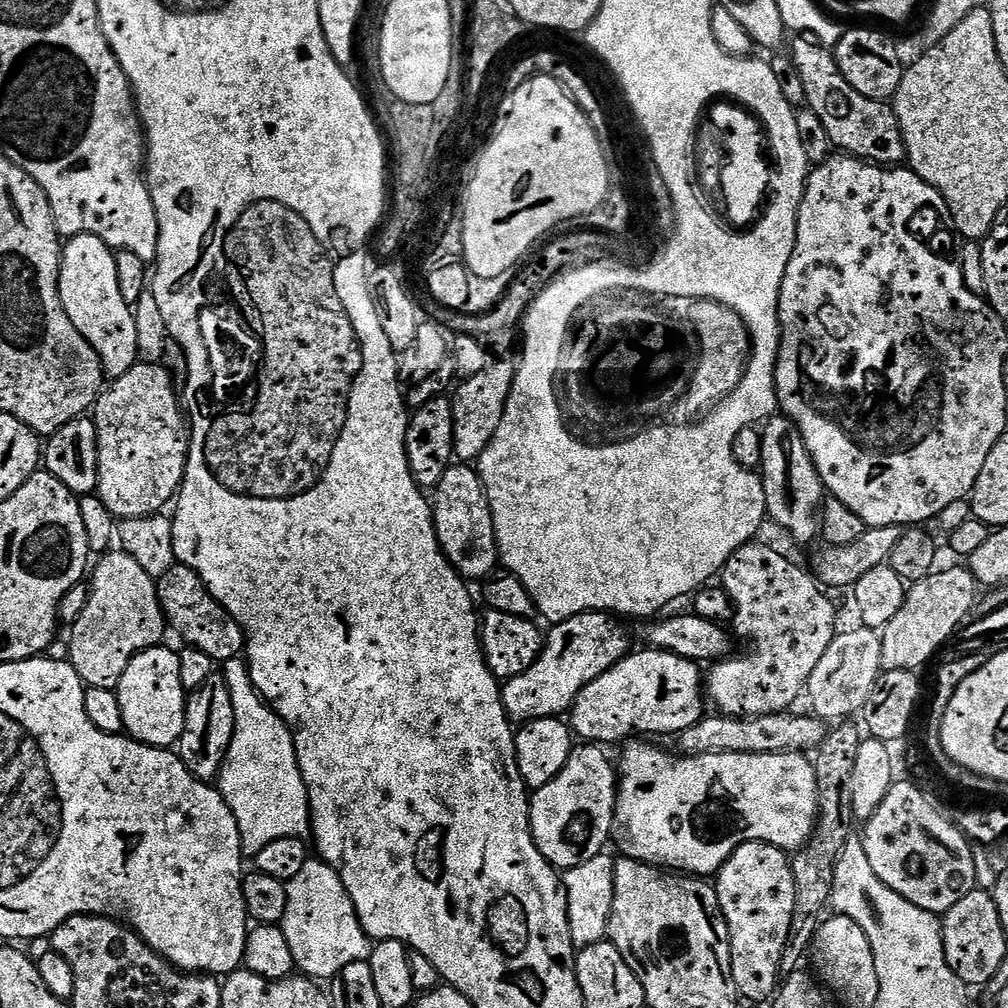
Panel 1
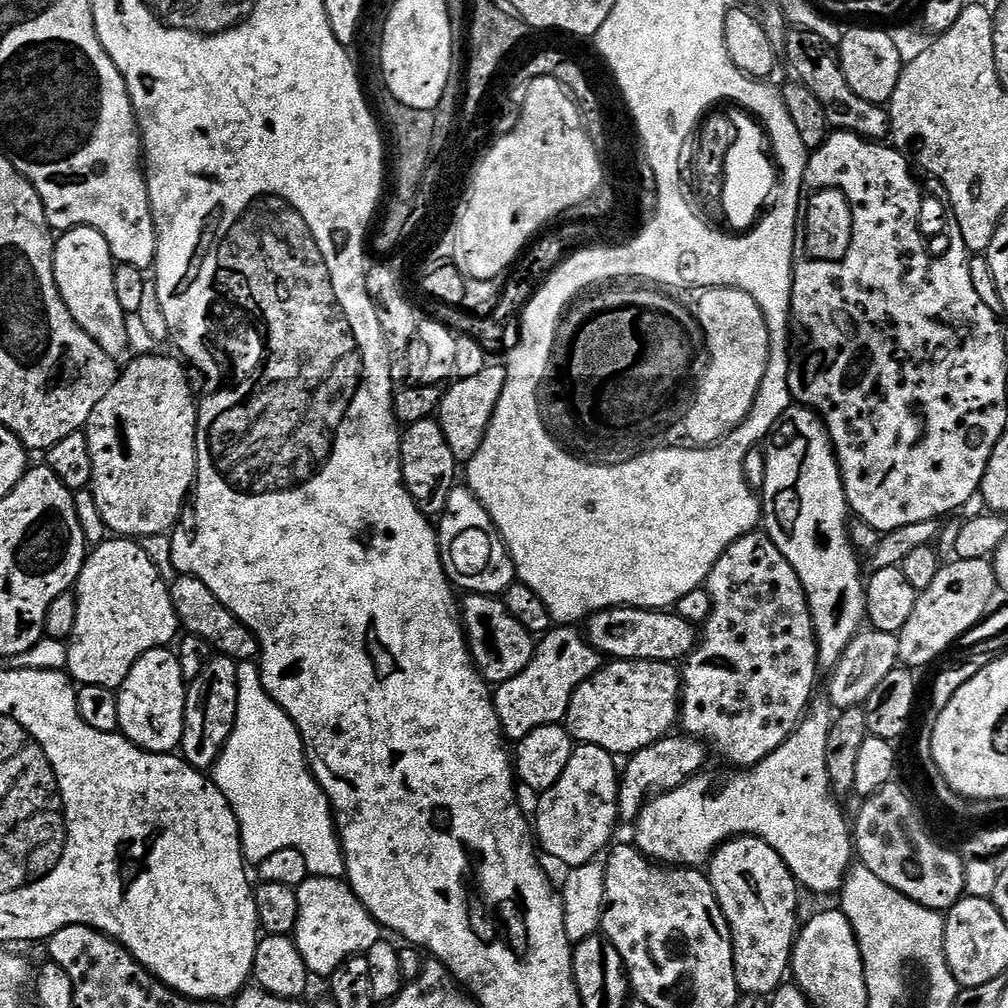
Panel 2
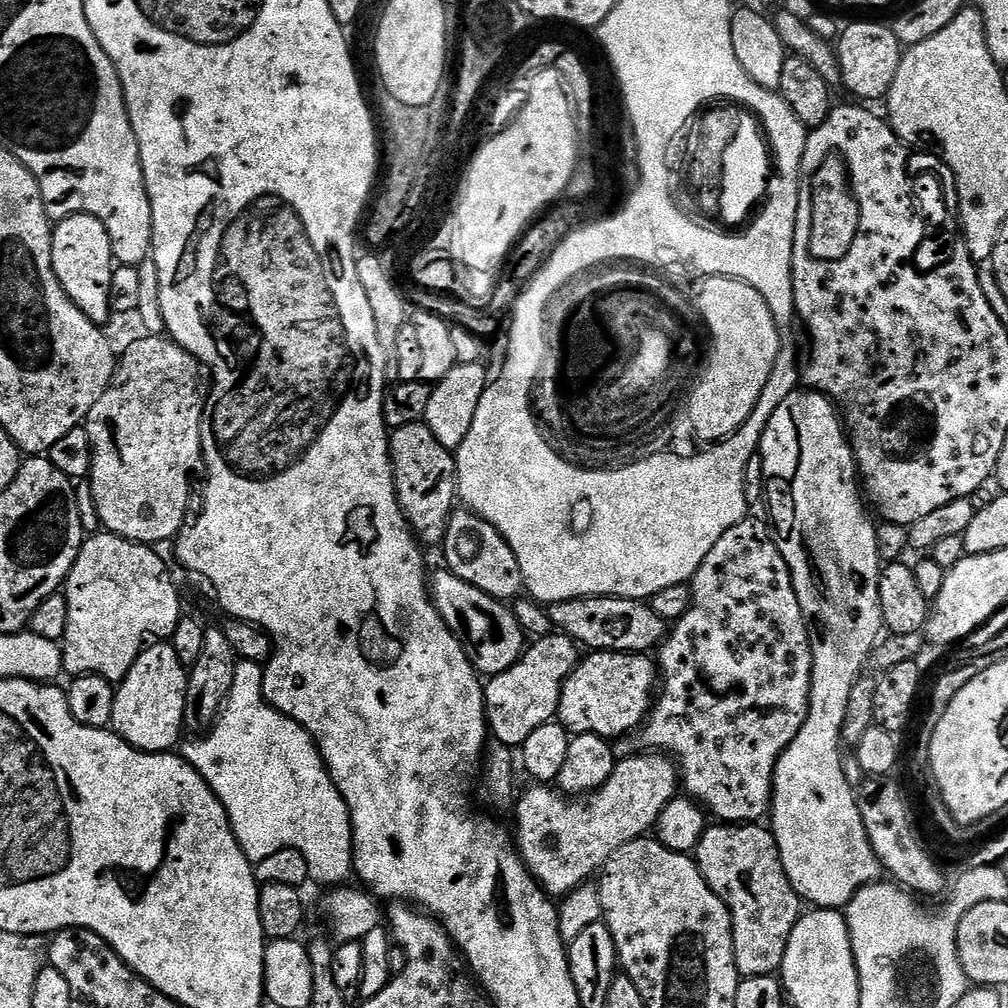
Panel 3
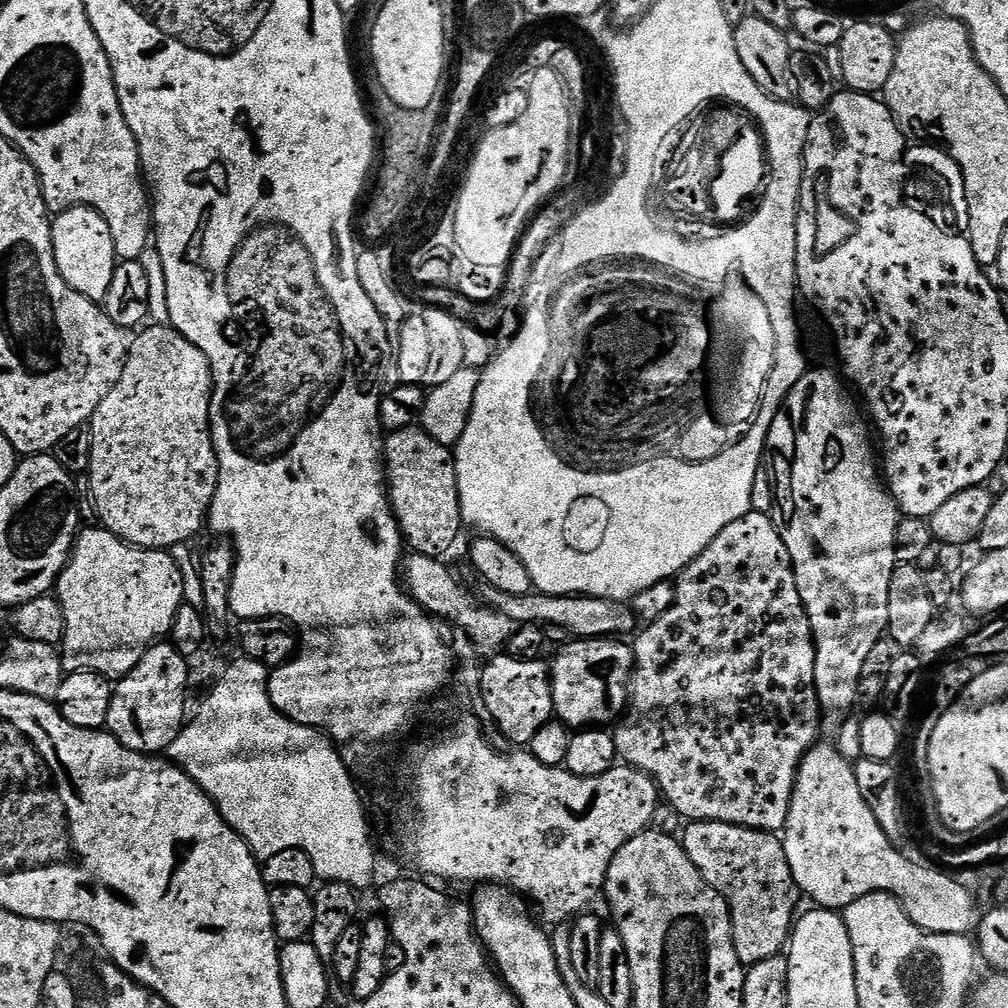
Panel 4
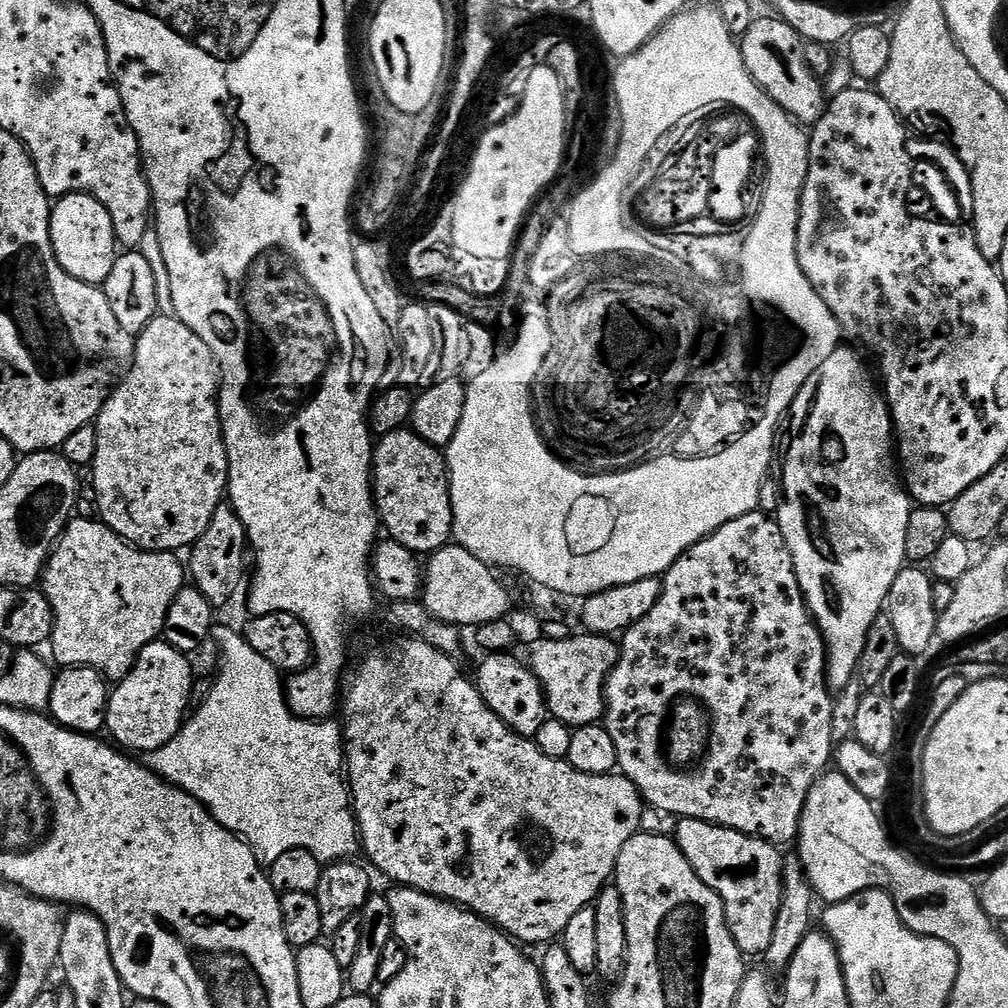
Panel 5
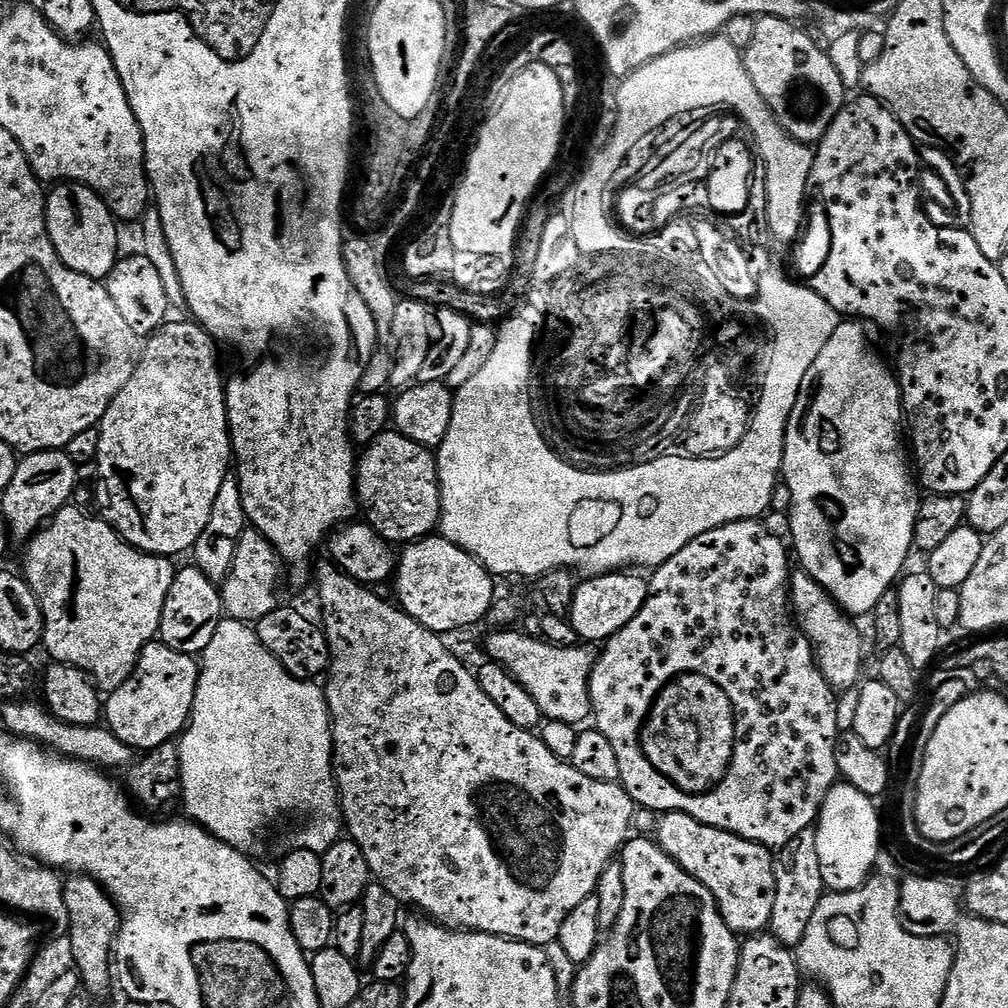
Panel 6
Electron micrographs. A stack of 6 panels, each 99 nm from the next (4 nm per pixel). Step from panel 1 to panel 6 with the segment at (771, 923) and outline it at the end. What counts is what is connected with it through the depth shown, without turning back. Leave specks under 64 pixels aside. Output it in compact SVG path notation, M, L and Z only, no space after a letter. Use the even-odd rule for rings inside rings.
M666 812L659 817L659 820L660 825L654 833L656 843L663 852L670 854L670 858L674 858L674 862L678 862L678 866L682 866L682 870L686 870L695 880L702 882L706 890L710 890L728 929L744 938L763 933L771 925L774 914L776 883L772 865L773 853L763 844L755 844L753 840L735 836L733 832L706 826L685 812Z

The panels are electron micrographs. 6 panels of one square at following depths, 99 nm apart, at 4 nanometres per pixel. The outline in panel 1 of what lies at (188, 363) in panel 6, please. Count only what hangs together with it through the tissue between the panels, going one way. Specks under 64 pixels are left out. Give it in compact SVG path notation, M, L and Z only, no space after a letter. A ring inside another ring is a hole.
M137 362L126 374L115 377L105 387L94 405L100 479L98 495L112 515L121 521L163 513L164 507L173 503L184 482L184 471L188 465L190 424L187 419L184 421L184 412L180 409L180 400L176 397L176 388L172 384L176 385L174 377L163 363Z

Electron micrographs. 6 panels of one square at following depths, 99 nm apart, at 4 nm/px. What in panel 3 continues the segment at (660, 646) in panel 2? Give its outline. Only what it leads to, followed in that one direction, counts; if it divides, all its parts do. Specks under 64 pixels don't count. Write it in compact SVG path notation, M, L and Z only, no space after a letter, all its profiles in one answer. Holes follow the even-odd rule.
M587 596L581 600L558 602L548 608L548 617L552 619L553 629L557 633L569 636L593 652L648 654L659 649L670 631L666 620L652 609L651 603L627 600L621 596Z

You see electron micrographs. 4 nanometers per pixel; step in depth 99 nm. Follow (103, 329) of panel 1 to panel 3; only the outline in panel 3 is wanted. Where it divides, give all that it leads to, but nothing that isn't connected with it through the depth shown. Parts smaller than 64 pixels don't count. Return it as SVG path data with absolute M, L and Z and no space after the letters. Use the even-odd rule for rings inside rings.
M68 216L52 229L52 265L54 274L66 294L90 318L101 326L114 316L110 306L110 282L114 257L110 234L93 216Z

